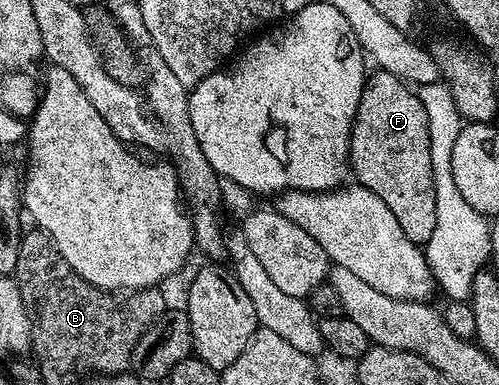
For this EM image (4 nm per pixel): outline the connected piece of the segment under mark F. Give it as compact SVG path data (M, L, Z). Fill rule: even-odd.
M377 70L366 77L349 137L349 165L352 177L357 177L354 179L360 185L375 192L375 196L379 196L379 200L383 200L383 204L391 208L395 220L399 220L399 228L407 232L407 240L418 244L431 240L431 231L435 229L435 180L431 172L431 140L427 132L427 112L416 89L411 88L405 79L396 78L386 70Z

